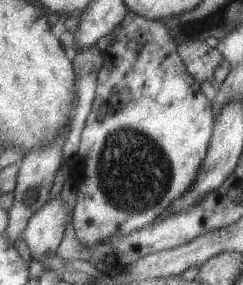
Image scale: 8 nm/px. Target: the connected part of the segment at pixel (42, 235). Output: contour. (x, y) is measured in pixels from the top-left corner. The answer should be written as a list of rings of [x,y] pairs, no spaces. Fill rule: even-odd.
[[[58,197],[51,199],[31,217],[24,240],[33,259],[43,263],[55,256],[73,215],[74,211],[69,213]]]

